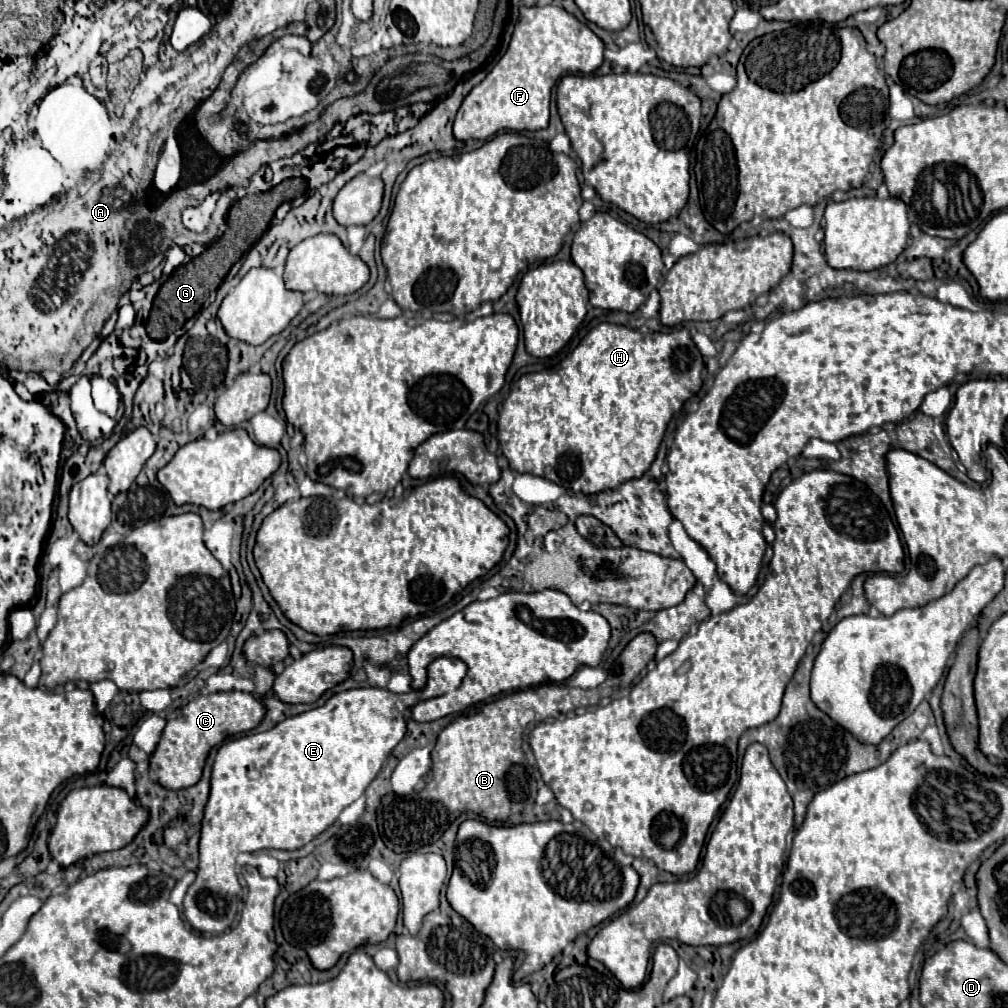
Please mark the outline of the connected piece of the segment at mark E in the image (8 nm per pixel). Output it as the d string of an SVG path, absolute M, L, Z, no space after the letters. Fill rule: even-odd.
M437 658L429 664L429 678L423 690L413 690L407 694L393 694L385 688L353 688L333 694L323 706L309 712L285 718L275 728L267 732L249 734L223 744L215 756L211 772L209 802L205 806L199 854L201 862L197 868L197 878L189 886L183 906L185 918L199 932L219 934L225 932L235 916L243 894L243 888L235 874L235 858L239 852L257 852L265 848L297 850L327 830L341 810L355 802L365 788L379 774L383 762L391 750L405 736L403 706L415 706L417 702L447 694L463 682L467 666L459 658Z

